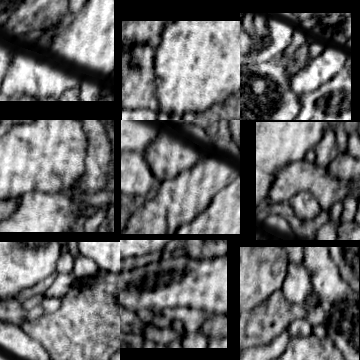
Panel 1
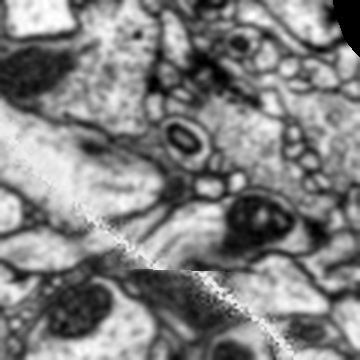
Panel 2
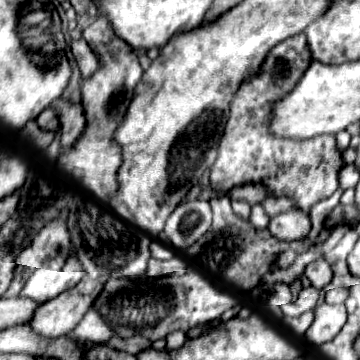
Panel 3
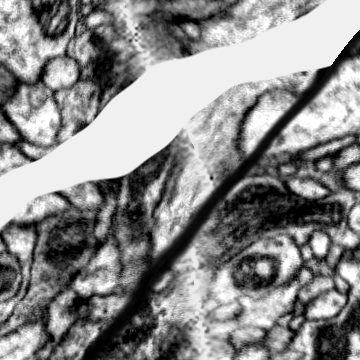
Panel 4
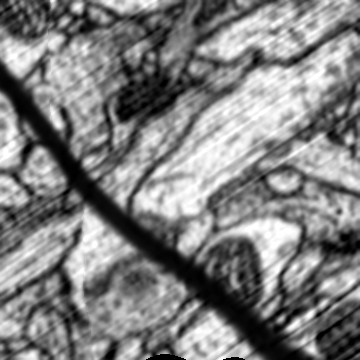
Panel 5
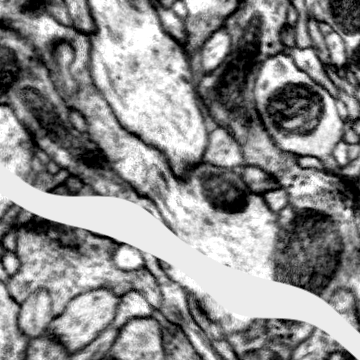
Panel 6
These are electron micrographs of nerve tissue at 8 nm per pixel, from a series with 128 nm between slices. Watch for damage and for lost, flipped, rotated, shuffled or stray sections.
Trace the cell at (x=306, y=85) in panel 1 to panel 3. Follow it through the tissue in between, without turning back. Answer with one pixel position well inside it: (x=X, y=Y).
(x=330, y=320)

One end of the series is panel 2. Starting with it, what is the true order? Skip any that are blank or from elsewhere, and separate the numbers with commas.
2, 3, 4, 6, 5, 1

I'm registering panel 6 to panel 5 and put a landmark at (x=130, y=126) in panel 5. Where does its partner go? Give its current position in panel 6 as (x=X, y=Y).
(x=133, y=191)

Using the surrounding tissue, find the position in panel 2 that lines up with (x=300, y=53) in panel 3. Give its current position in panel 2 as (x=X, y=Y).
(x=3, y=54)

